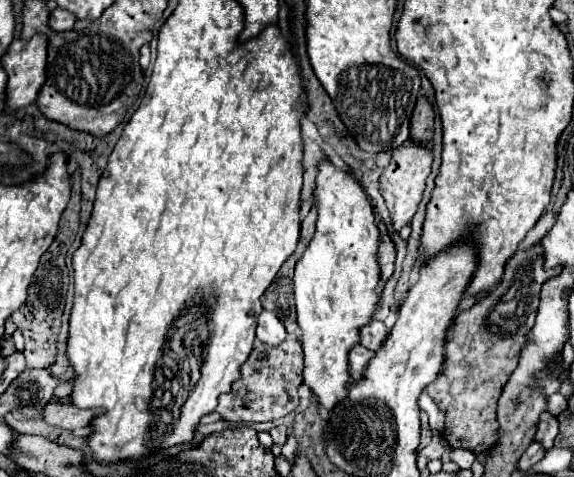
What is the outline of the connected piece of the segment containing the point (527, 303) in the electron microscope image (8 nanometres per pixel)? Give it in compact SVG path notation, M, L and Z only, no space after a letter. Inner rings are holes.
M537 243L525 253L517 253L509 259L505 275L497 289L487 293L471 309L461 311L453 323L445 341L443 371L433 383L425 387L425 393L445 413L445 431L449 433L449 445L453 449L469 449L475 457L485 451L497 433L497 401L503 393L503 385L509 381L517 367L525 335L531 331L539 305L541 285L553 277L555 271L543 269L543 251ZM483 423L491 423L491 431L483 429Z

